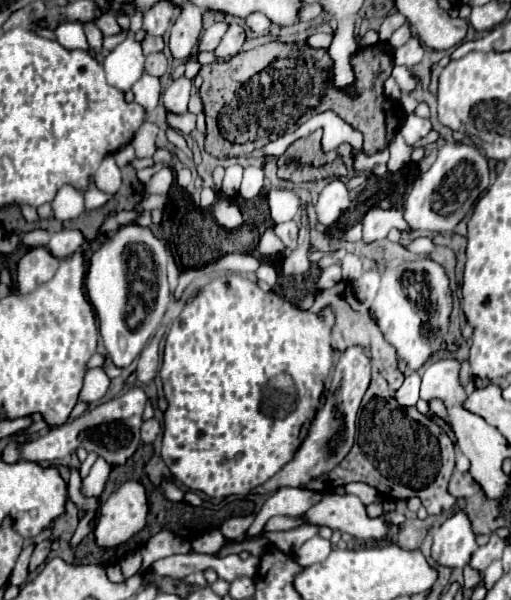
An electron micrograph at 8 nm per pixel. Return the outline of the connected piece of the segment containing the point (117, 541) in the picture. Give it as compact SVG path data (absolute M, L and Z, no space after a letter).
M136 480L122 484L104 506L100 506L94 528L96 544L100 548L116 548L130 536L138 534L146 524L148 502L144 486Z

